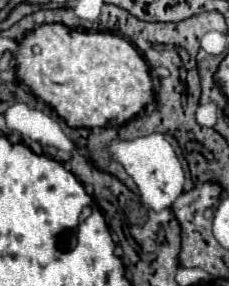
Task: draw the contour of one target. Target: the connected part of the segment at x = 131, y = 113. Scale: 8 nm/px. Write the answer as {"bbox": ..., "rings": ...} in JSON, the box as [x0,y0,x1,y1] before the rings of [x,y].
{"bbox":[17,23,155,127],"rings":[[[61,23],[33,29],[19,41],[17,73],[69,127],[121,127],[155,99],[151,69],[141,53],[115,33],[75,31]]]}

